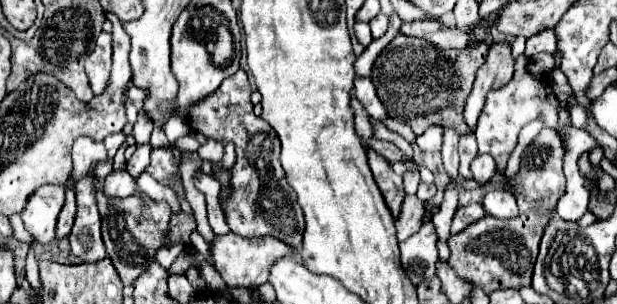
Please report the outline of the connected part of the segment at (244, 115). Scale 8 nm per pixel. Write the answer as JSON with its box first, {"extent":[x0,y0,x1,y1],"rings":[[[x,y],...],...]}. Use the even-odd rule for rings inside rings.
{"extent":[190,70,304,250],"rings":[[[238,70],[234,76],[226,78],[212,96],[190,108],[190,124],[206,138],[216,142],[234,142],[236,146],[236,164],[232,166],[230,180],[232,196],[222,202],[230,230],[244,238],[270,234],[298,250],[302,246],[304,232],[302,208],[296,204],[296,194],[288,186],[280,166],[281,143],[278,136],[264,120],[254,116],[250,94],[248,76],[244,70]]]}

